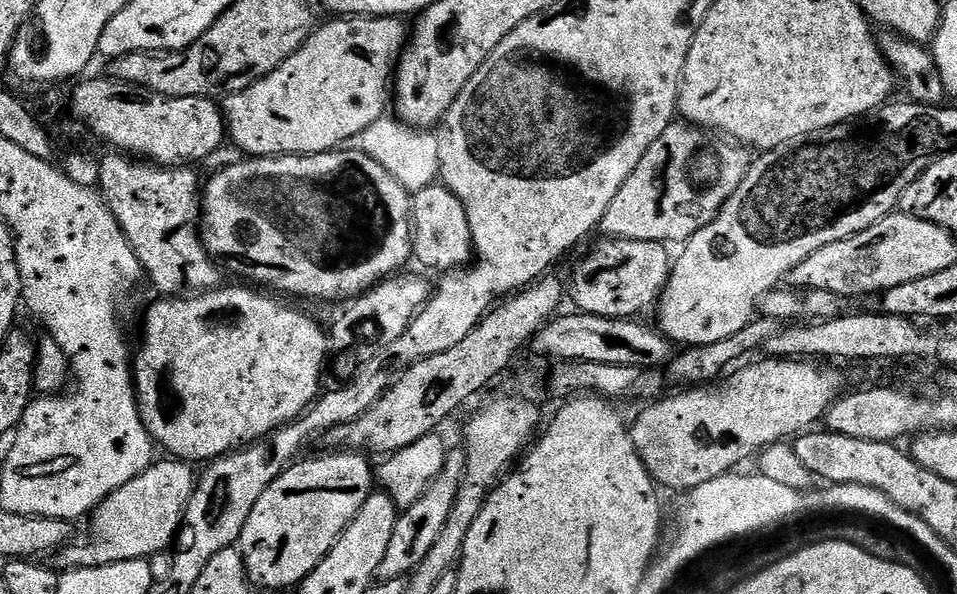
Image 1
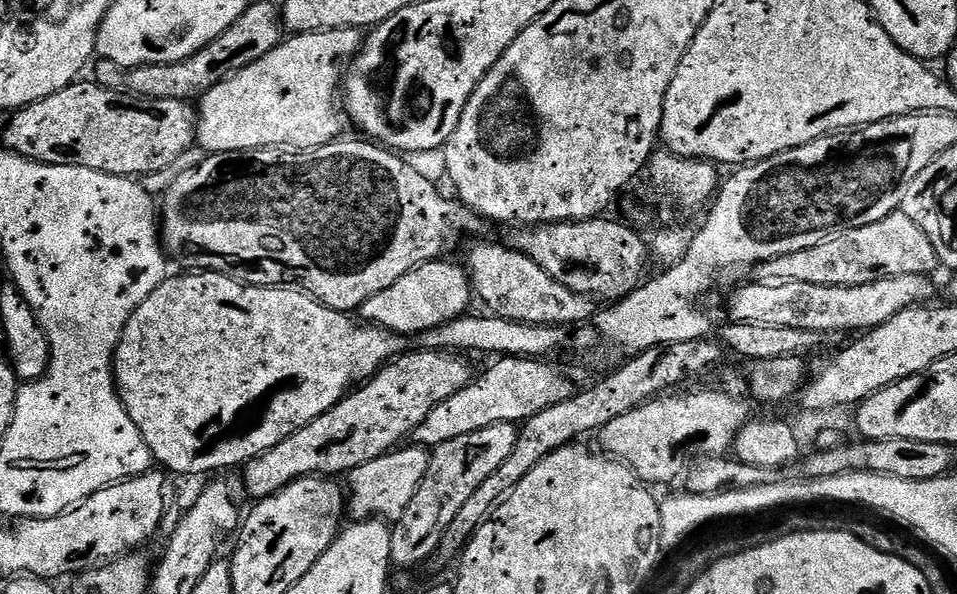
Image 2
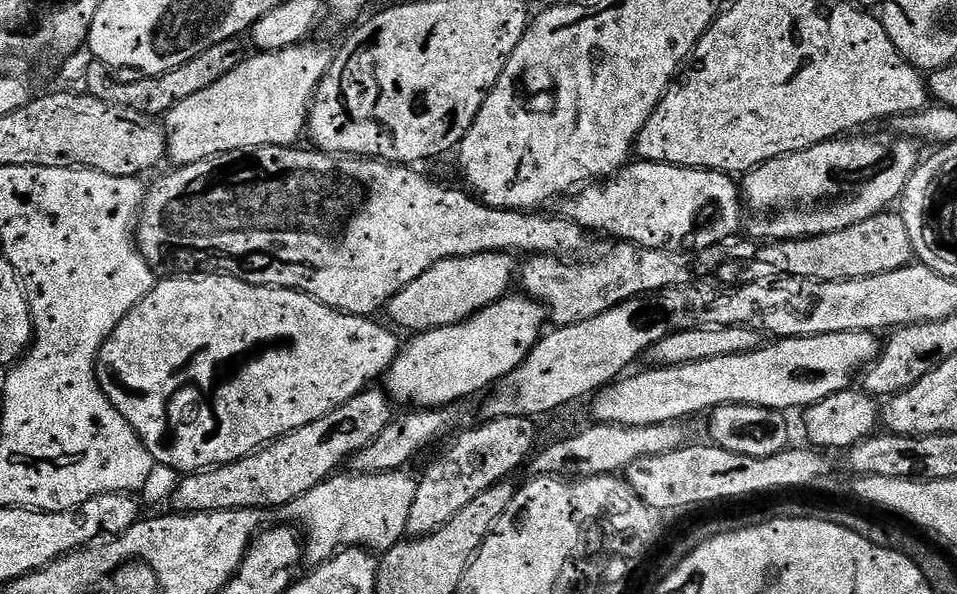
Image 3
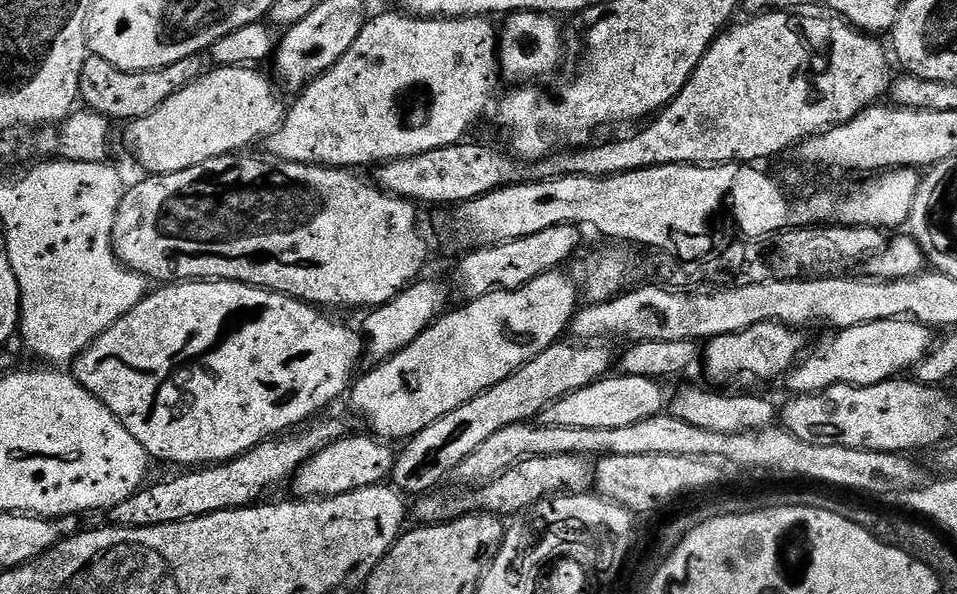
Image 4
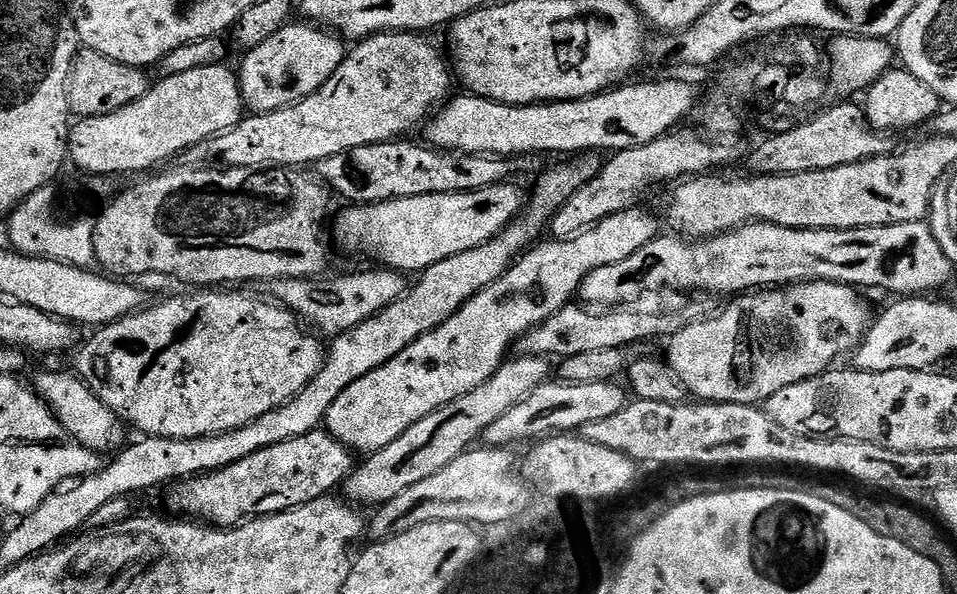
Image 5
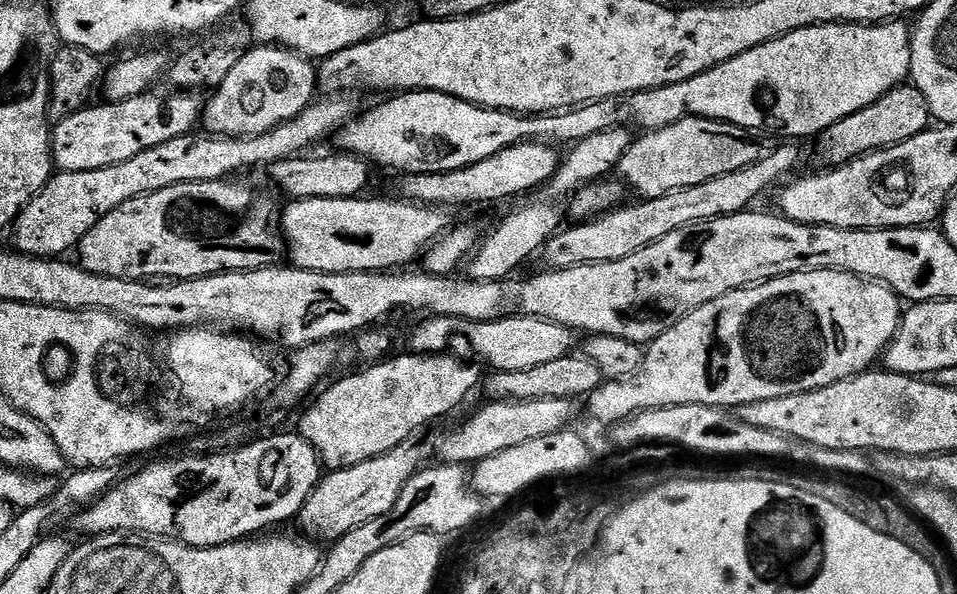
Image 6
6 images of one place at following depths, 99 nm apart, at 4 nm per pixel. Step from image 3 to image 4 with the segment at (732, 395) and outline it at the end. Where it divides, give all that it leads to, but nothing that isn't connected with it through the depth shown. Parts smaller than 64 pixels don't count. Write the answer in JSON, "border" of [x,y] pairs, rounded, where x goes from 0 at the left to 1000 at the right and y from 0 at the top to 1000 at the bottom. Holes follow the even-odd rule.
{"border":[[[944,535],[893,545],[875,557],[870,566],[874,566],[870,572],[861,572],[854,586],[845,584],[823,621],[821,641],[823,640],[824,662],[858,660],[869,646],[920,646],[923,640],[939,635],[944,620],[960,611],[976,579],[975,554],[957,539]],[[636,630],[626,640],[622,640],[617,650],[608,657],[600,657],[587,670],[583,670],[578,680],[574,680],[562,700],[563,712],[575,717],[600,717],[601,721],[641,721],[642,717],[662,717],[662,710],[671,710],[680,700],[689,700],[695,692],[696,667],[694,673],[694,650],[689,640],[679,636],[665,636],[662,633],[650,633]]]}

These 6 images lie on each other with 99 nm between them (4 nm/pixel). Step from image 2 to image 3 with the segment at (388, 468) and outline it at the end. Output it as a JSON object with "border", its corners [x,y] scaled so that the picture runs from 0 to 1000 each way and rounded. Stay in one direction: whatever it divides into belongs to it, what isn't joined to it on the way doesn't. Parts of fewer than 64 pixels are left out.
{"border":[[[422,791],[415,795],[399,795],[395,798],[348,798],[342,808],[338,808],[328,825],[320,833],[313,835],[307,845],[299,852],[301,869],[316,891],[316,936],[323,951],[329,953],[340,949],[345,938],[352,929],[358,929],[362,923],[373,919],[388,926],[393,933],[406,929],[412,918],[423,907],[426,880],[428,879],[428,852],[433,852],[435,837],[436,803],[425,801],[427,796]]]}

